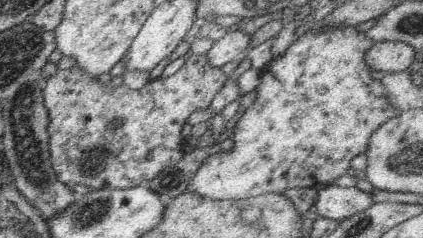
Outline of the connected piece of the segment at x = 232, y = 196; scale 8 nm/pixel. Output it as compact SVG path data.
M319 23L290 45L282 57L272 59L261 70L256 101L236 123L232 150L206 159L187 191L212 200L242 200L271 192L284 193L294 187L329 185L351 167L353 157L367 151L370 135L379 126L402 113L389 107L381 81L371 79L372 70L363 63L363 56L374 44L365 37L364 26L319 33Z

